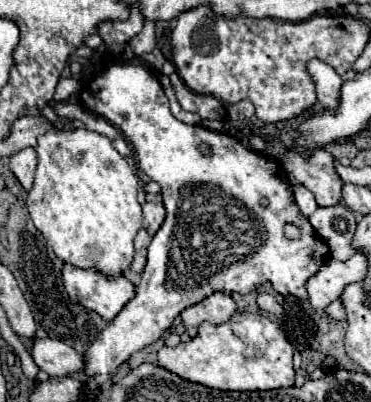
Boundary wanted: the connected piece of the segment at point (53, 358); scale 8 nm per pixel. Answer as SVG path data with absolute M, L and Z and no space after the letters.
M35 338L31 356L35 364L45 370L49 376L67 376L83 368L83 354L77 354L71 346L61 340Z

